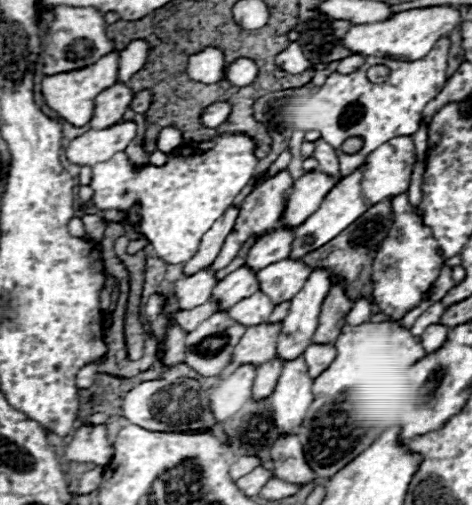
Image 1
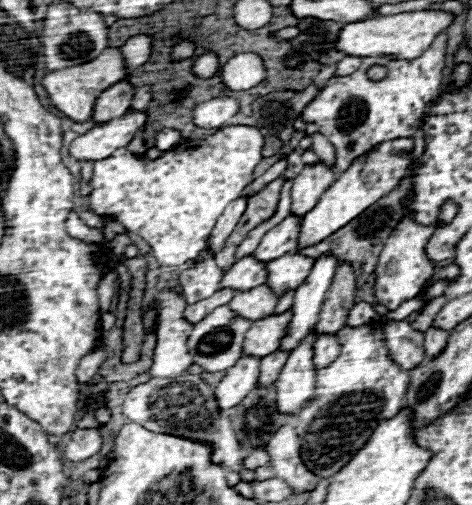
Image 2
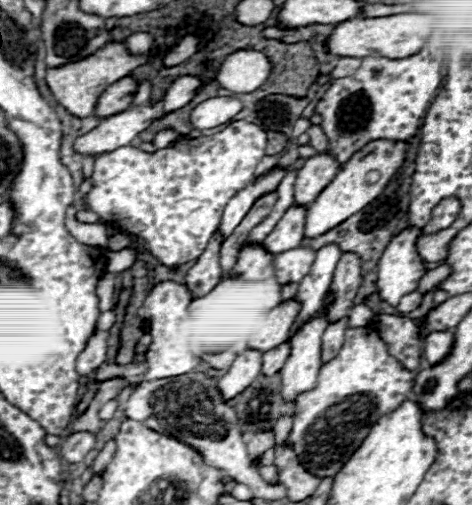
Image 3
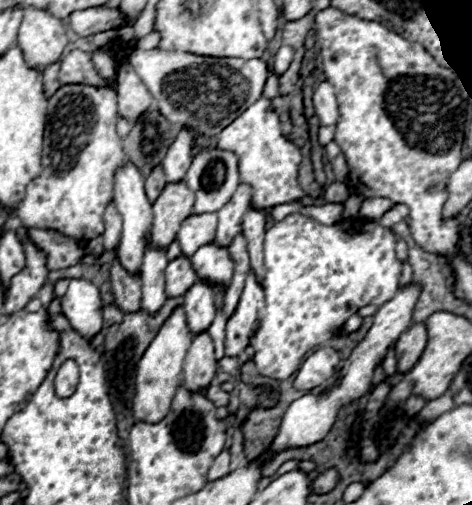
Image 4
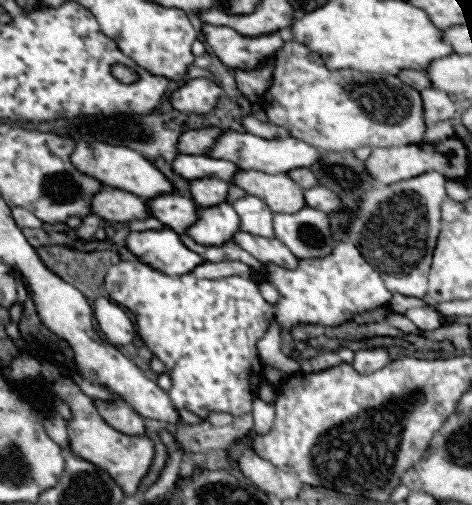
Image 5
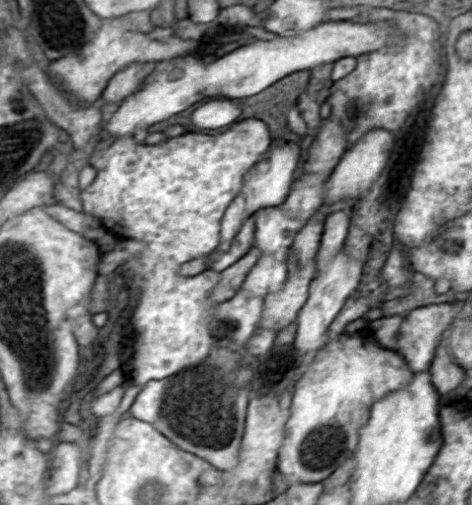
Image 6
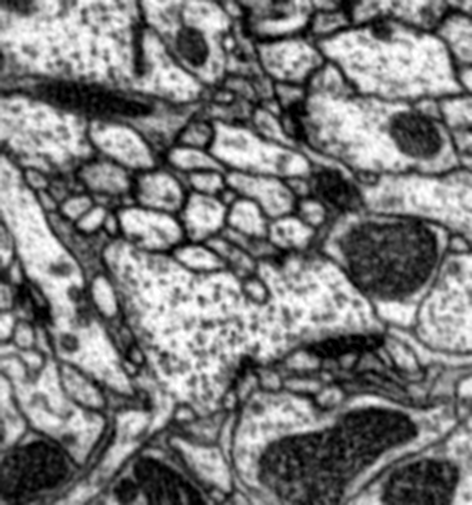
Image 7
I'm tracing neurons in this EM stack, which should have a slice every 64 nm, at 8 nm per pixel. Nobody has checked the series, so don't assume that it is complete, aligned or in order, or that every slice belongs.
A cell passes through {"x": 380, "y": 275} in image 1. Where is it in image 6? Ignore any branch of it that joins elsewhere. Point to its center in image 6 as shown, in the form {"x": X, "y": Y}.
{"x": 394, "y": 272}

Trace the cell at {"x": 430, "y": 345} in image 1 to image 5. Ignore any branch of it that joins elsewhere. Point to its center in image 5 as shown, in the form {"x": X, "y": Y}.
{"x": 274, "y": 12}

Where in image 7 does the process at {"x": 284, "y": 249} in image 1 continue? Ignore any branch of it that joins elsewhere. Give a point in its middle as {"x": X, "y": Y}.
{"x": 155, "y": 188}

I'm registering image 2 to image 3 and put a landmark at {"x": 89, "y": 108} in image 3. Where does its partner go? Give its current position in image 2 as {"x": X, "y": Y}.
{"x": 89, "y": 108}

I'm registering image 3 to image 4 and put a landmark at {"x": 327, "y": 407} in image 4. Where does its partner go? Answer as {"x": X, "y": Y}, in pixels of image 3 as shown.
{"x": 221, "y": 74}

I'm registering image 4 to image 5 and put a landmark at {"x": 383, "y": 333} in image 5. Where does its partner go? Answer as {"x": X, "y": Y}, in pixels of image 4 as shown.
{"x": 303, "y": 99}

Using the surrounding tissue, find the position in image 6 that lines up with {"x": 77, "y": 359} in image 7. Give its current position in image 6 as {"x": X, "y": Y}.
{"x": 158, "y": 78}

